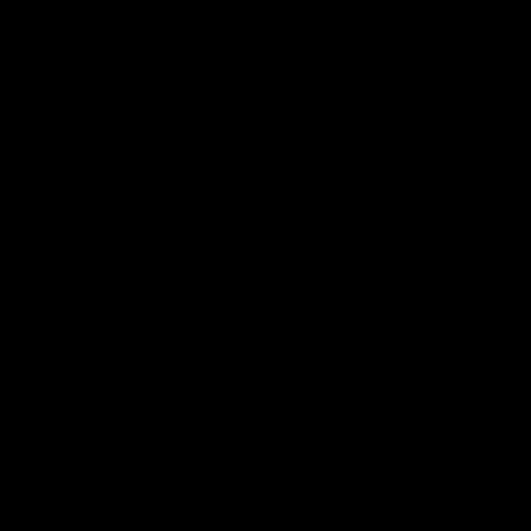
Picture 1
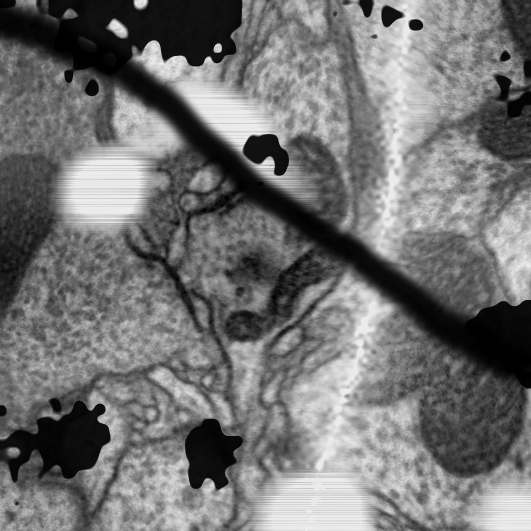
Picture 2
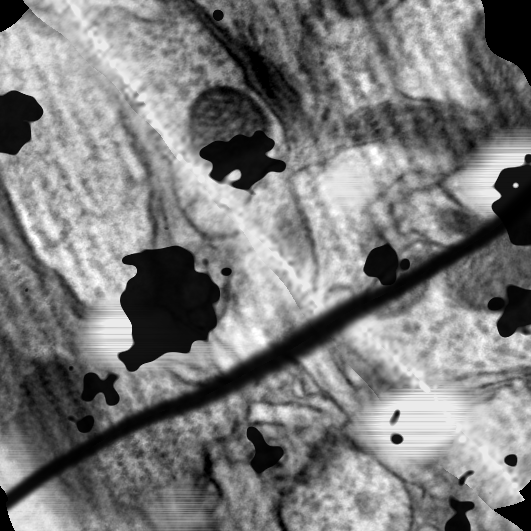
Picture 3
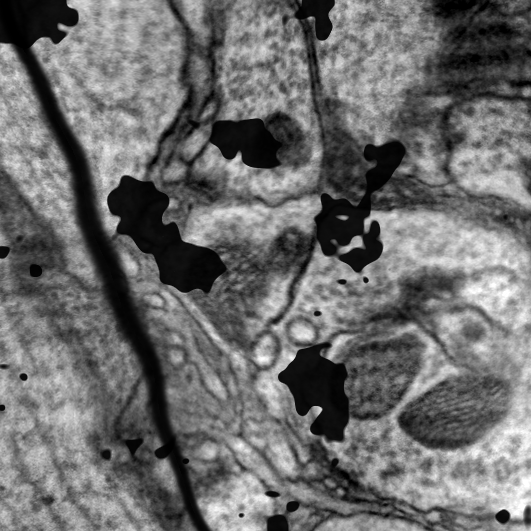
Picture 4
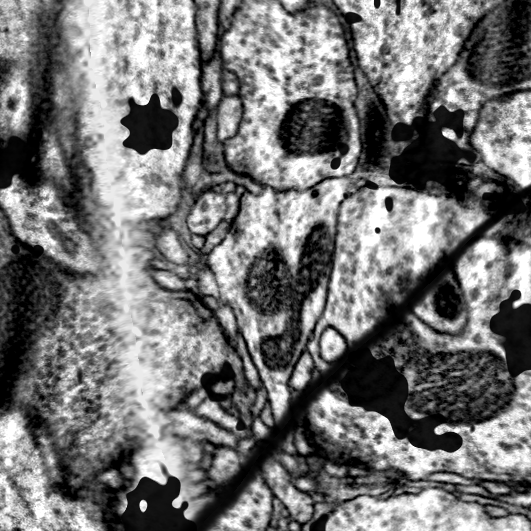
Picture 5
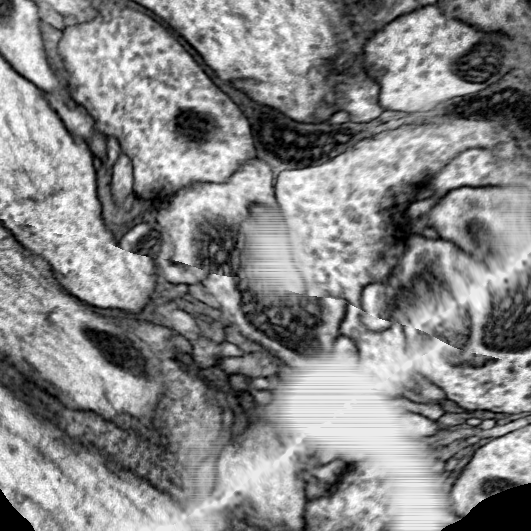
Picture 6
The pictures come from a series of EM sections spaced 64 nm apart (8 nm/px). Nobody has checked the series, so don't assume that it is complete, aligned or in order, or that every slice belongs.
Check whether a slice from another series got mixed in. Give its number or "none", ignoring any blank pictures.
none

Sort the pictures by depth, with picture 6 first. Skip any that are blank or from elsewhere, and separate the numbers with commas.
6, 4, 5, 3, 2

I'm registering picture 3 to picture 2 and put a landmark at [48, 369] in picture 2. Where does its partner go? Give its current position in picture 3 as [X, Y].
[164, 475]

